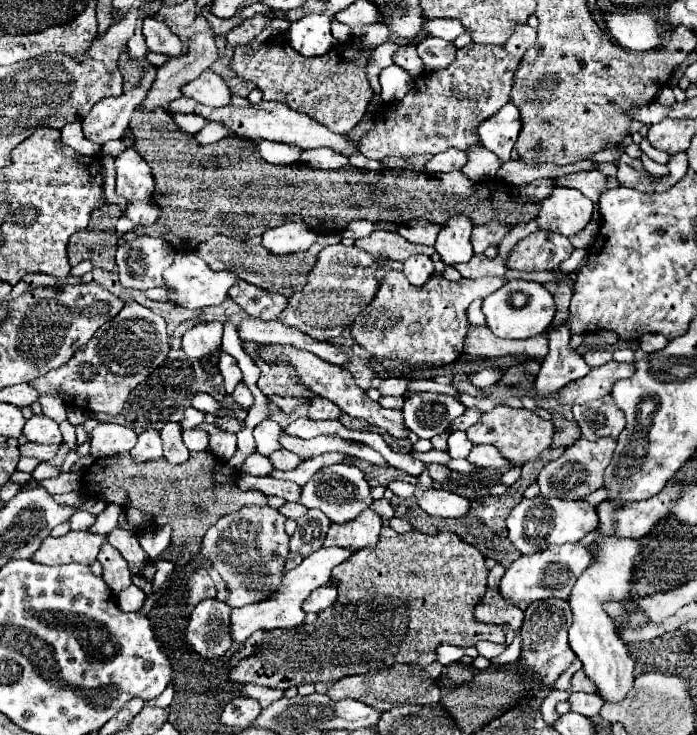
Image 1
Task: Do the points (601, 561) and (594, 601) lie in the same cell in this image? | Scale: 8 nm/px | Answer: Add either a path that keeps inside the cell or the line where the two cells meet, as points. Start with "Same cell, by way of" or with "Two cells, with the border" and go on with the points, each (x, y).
Same cell, by way of (602, 583)

